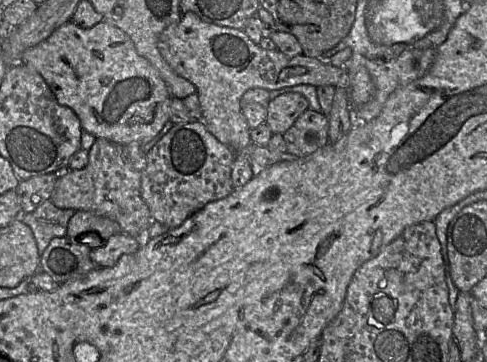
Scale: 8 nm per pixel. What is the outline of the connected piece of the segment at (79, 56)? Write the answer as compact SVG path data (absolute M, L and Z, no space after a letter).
M101 21L88 29L67 22L46 40L26 50L21 63L35 69L51 88L57 102L73 110L82 129L96 138L117 144L144 144L155 138L169 121L172 96L167 84L159 72L137 53L129 36L108 22Z

